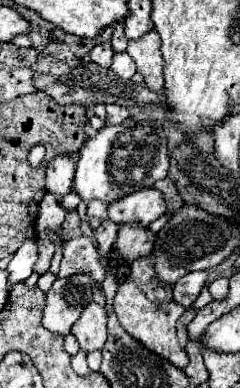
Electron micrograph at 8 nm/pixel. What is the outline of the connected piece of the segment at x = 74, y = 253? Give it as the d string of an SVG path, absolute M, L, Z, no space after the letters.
M85 236L71 238L69 242L63 244L63 260L61 260L61 270L59 270L57 278L69 278L73 274L91 276L95 280L97 288L103 290L105 268L99 262L97 248Z

